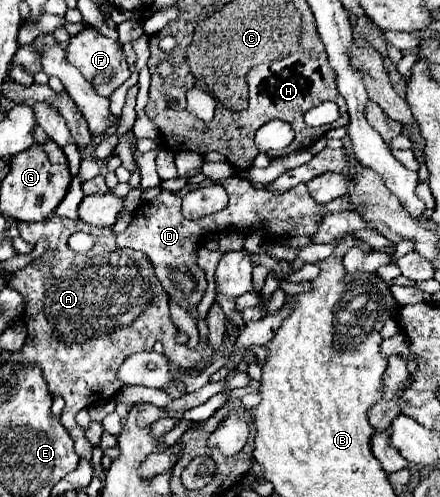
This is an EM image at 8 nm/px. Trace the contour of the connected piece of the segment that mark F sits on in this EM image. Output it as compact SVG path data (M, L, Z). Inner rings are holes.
M84 27L76 37L70 39L70 45L66 49L66 57L68 57L70 65L80 69L80 73L88 81L92 81L96 93L100 93L102 97L110 97L130 77L130 69L128 69L128 63L126 63L126 53L120 47L120 43L104 37L102 33L98 33L92 27Z

